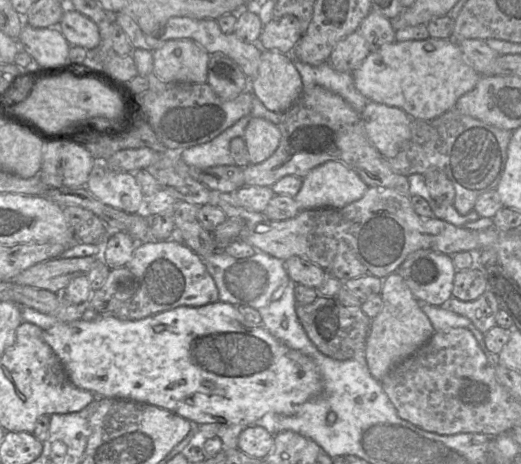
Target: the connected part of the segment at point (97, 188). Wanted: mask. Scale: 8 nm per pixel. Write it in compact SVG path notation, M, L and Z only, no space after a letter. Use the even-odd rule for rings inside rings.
M100 164L87 181L89 192L105 205L128 214L148 216L144 210L146 199L134 173L110 171Z

